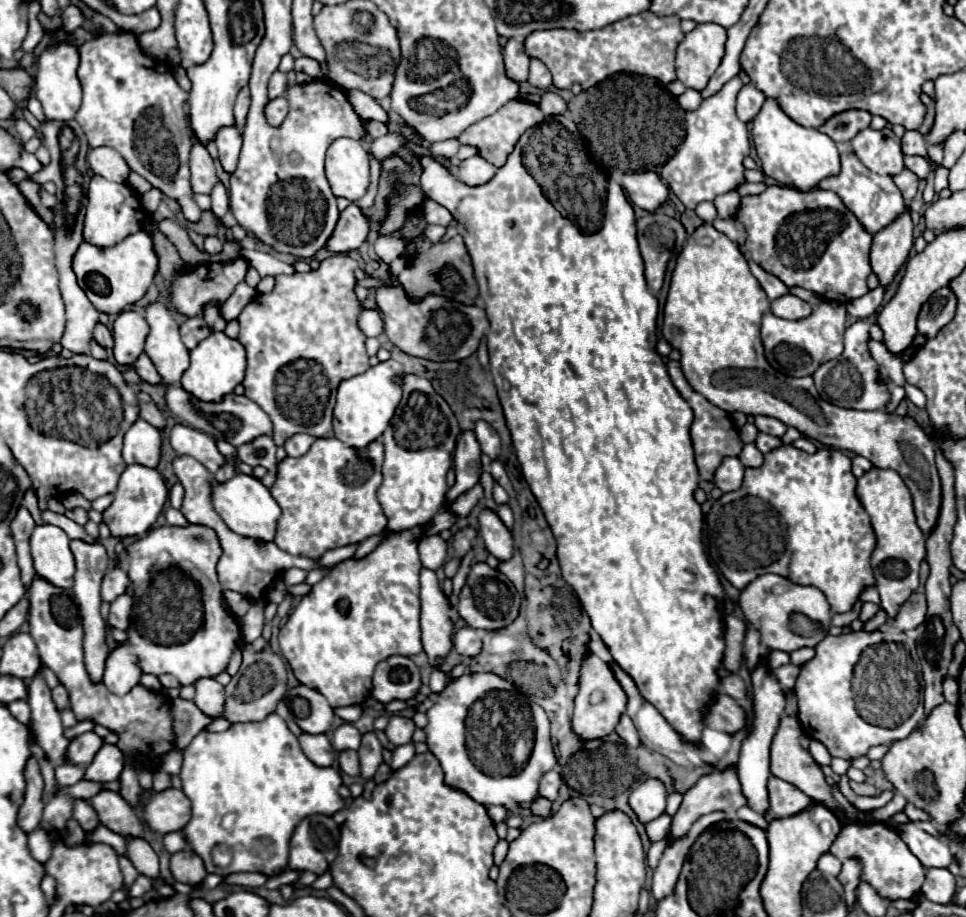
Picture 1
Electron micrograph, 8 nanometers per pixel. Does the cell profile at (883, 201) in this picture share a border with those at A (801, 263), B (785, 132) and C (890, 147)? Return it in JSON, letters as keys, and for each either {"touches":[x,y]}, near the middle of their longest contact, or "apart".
{"A":{"touches":[847,208]},"B":{"touches":[834,174]},"C":{"touches":[867,166]}}

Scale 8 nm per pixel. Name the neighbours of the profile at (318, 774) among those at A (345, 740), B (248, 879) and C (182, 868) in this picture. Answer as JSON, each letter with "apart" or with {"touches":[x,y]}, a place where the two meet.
{"A":"apart","B":{"touches":[248,871]},"C":{"touches":[200,857]}}

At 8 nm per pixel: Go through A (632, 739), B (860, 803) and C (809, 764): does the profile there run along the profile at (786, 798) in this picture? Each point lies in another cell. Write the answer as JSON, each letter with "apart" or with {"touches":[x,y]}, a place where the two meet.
{"A":"apart","B":"apart","C":{"touches":[793,786]}}

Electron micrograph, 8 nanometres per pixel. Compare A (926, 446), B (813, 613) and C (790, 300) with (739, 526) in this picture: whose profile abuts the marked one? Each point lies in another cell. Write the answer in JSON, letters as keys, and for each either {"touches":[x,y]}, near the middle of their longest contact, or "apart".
{"A":{"touches":[835,448]},"B":{"touches":[796,583]},"C":"apart"}

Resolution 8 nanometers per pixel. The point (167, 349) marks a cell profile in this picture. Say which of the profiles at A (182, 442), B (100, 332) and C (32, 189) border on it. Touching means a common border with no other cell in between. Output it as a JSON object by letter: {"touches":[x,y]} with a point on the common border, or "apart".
{"A":"apart","B":"apart","C":"apart"}

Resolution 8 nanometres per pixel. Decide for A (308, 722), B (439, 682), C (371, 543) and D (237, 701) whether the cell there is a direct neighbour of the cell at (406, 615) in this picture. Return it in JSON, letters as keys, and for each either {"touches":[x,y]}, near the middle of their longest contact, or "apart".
{"A":{"touches":[320,693]},"B":"apart","C":{"touches":[370,552]},"D":{"touches":[283,658]}}

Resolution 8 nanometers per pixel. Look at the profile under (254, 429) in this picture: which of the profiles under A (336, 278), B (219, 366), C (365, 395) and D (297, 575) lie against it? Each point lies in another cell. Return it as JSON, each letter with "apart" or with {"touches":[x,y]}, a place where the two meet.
{"A":{"touches":[263,410]},"B":{"touches":[202,400]},"C":"apart","D":"apart"}

